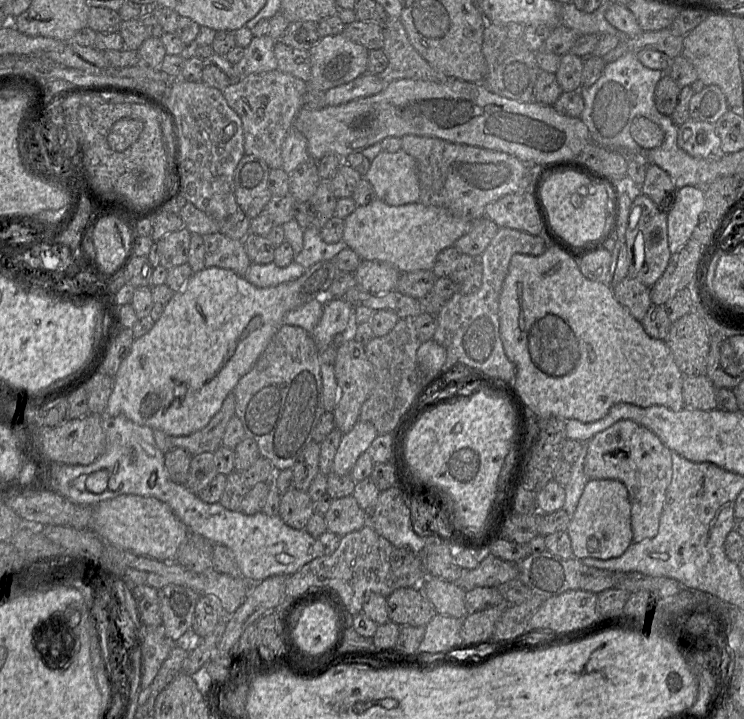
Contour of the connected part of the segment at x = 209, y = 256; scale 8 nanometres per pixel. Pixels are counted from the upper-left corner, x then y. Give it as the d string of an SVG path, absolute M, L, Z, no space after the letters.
M216 232L203 235L203 242L205 268L224 268L244 276L251 261L244 249L243 240Z

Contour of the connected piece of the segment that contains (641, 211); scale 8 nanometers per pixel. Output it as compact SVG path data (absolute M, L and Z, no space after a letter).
M634 191L625 242L628 252L628 276L651 287L664 273L672 255L668 246L667 213L660 211L649 197L639 191Z

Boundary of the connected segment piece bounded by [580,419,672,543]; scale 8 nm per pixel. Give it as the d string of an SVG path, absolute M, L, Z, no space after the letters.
M630 419L620 420L606 430L597 433L588 441L580 442L588 443L588 452L584 460L584 472L588 479L616 479L620 480L626 485L631 504L631 527L633 533L633 542L638 543L643 541L644 539L653 538L654 536L656 536L659 530L660 516L662 514L664 501L666 498L666 490L672 479L672 451L658 438L656 434Z

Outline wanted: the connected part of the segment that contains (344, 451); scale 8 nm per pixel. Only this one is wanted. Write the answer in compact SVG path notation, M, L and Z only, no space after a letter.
M359 420L348 433L342 436L333 461L333 473L350 474L359 457L367 452L378 435L376 428L370 422Z

